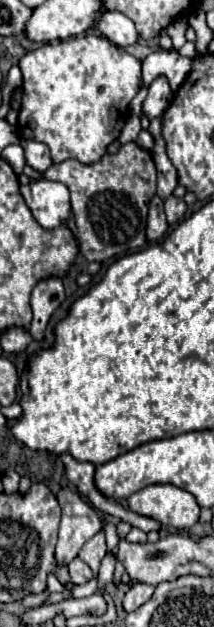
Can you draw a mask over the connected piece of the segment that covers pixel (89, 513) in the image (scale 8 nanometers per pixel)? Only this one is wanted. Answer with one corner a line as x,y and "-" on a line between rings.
70,487
60,489
56,499
62,507
56,559
58,563
68,563
78,555
82,545
102,529
102,521
98,511

